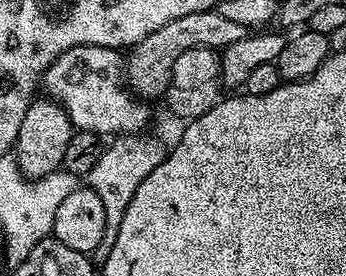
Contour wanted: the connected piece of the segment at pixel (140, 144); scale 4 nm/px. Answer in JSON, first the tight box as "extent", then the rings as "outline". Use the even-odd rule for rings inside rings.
{"extent":[86,136,166,247],"outline":[[[116,136],[111,139],[110,145],[103,151],[101,159],[94,165],[87,175],[86,182],[96,191],[106,208],[106,232],[104,233],[104,246],[112,247],[118,236],[118,228],[124,219],[126,208],[130,208],[130,200],[134,200],[134,192],[138,192],[138,184],[162,164],[166,157],[166,146],[156,138],[149,136]]]}

